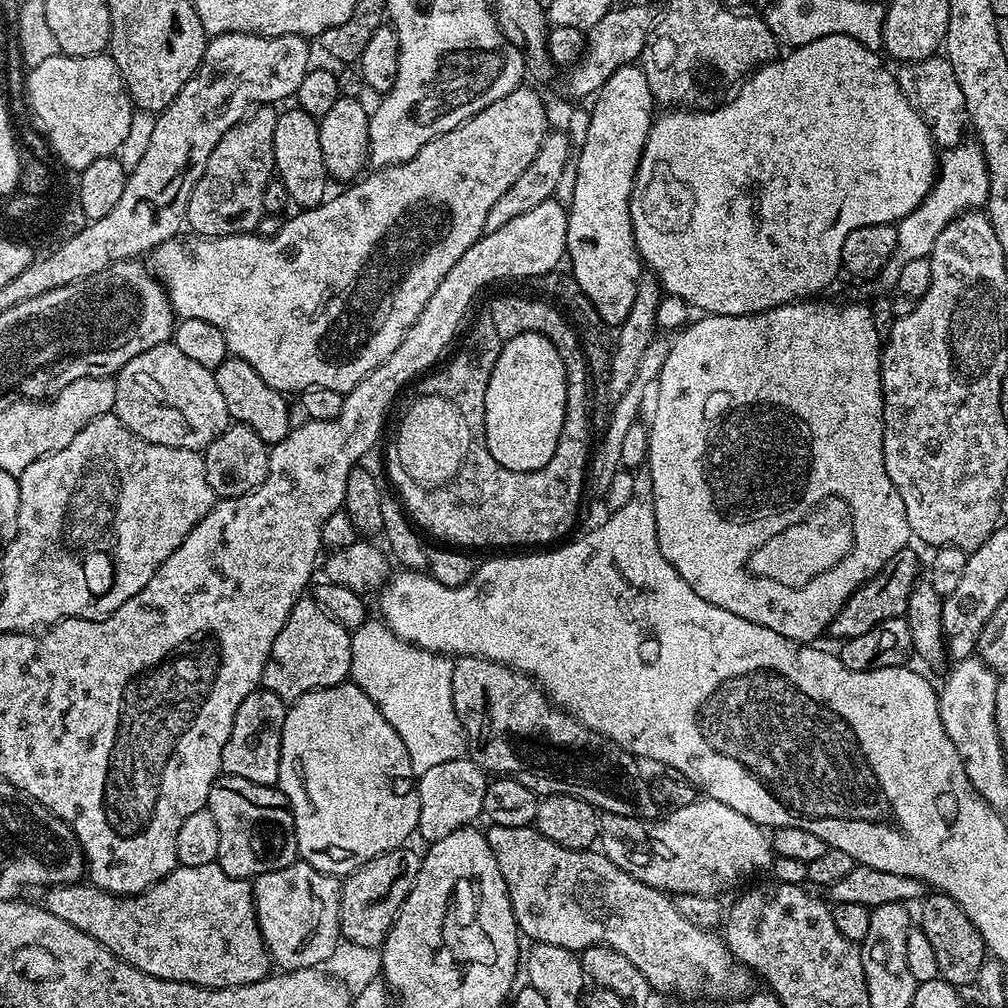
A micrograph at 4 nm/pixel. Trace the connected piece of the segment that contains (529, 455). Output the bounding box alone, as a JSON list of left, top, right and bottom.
[484,332,568,472]

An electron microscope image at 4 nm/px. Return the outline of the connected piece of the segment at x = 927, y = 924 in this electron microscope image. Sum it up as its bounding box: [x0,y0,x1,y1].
[918,891,986,990]

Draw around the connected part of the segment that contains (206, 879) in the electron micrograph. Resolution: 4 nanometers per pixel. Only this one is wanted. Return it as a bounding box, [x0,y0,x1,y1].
[43,863,270,988]

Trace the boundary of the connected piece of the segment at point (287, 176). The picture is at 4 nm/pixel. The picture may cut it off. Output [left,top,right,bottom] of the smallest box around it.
[274,106,330,209]

